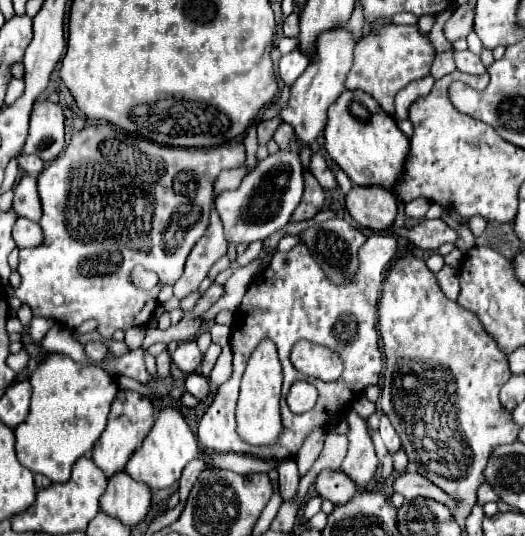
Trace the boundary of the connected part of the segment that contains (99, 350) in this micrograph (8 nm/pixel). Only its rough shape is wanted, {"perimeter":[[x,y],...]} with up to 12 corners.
{"perimeter":[[85,343],[85,355],[93,361],[105,357],[105,345]]}

